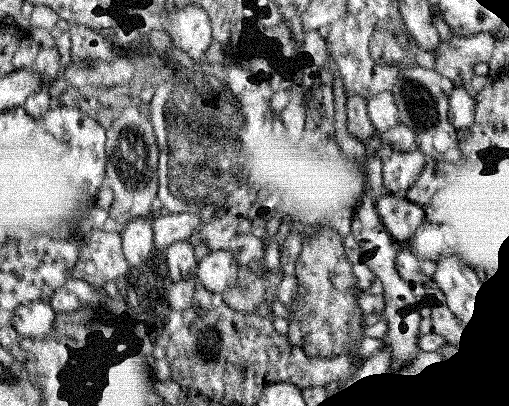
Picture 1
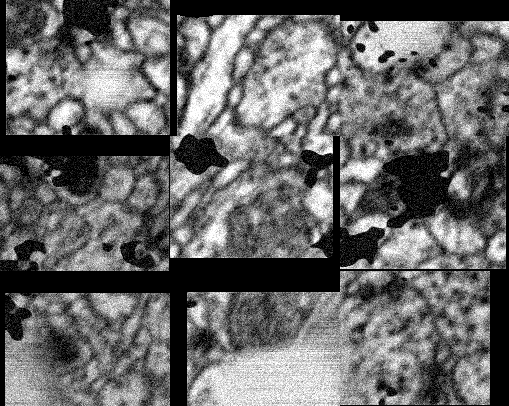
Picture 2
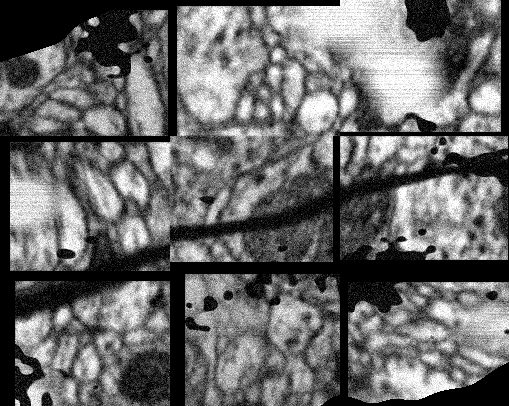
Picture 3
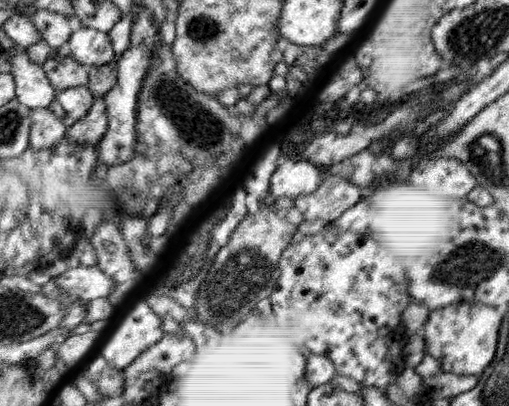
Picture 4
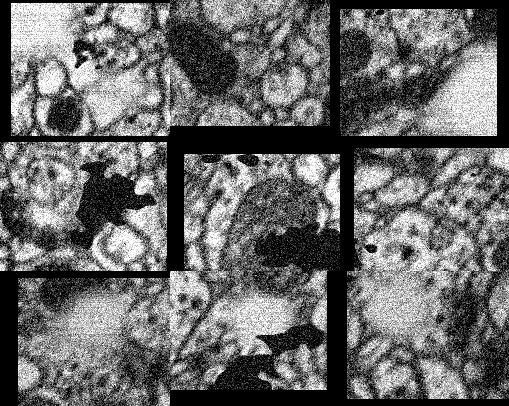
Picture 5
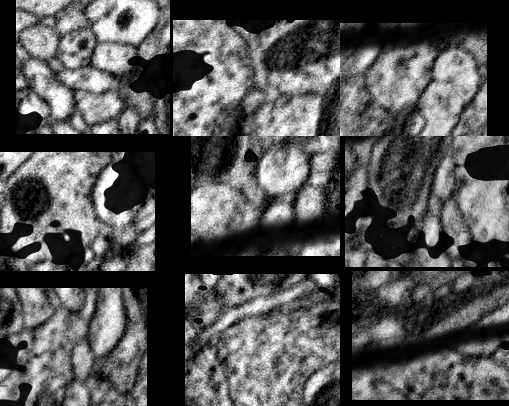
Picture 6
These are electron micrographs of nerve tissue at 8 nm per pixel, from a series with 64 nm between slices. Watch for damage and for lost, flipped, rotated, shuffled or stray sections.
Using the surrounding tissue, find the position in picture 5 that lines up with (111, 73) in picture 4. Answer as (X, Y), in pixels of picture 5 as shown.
(158, 43)

